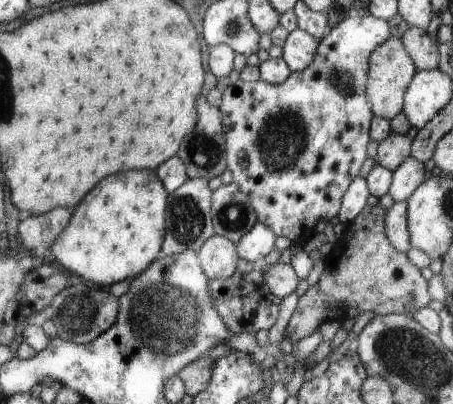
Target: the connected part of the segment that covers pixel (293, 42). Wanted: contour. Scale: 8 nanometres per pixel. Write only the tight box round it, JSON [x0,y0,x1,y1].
[282,28,321,72]

